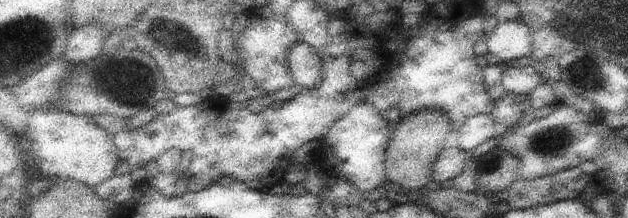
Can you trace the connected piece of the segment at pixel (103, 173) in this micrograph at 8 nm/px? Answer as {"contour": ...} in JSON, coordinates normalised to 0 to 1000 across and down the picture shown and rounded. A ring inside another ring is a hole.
{"contour":[[[97,505],[57,509],[49,550],[49,624],[62,679],[62,761],[72,807],[104,807],[154,867],[167,826],[185,798],[188,693],[182,624],[148,555],[148,537],[116,528]]]}

